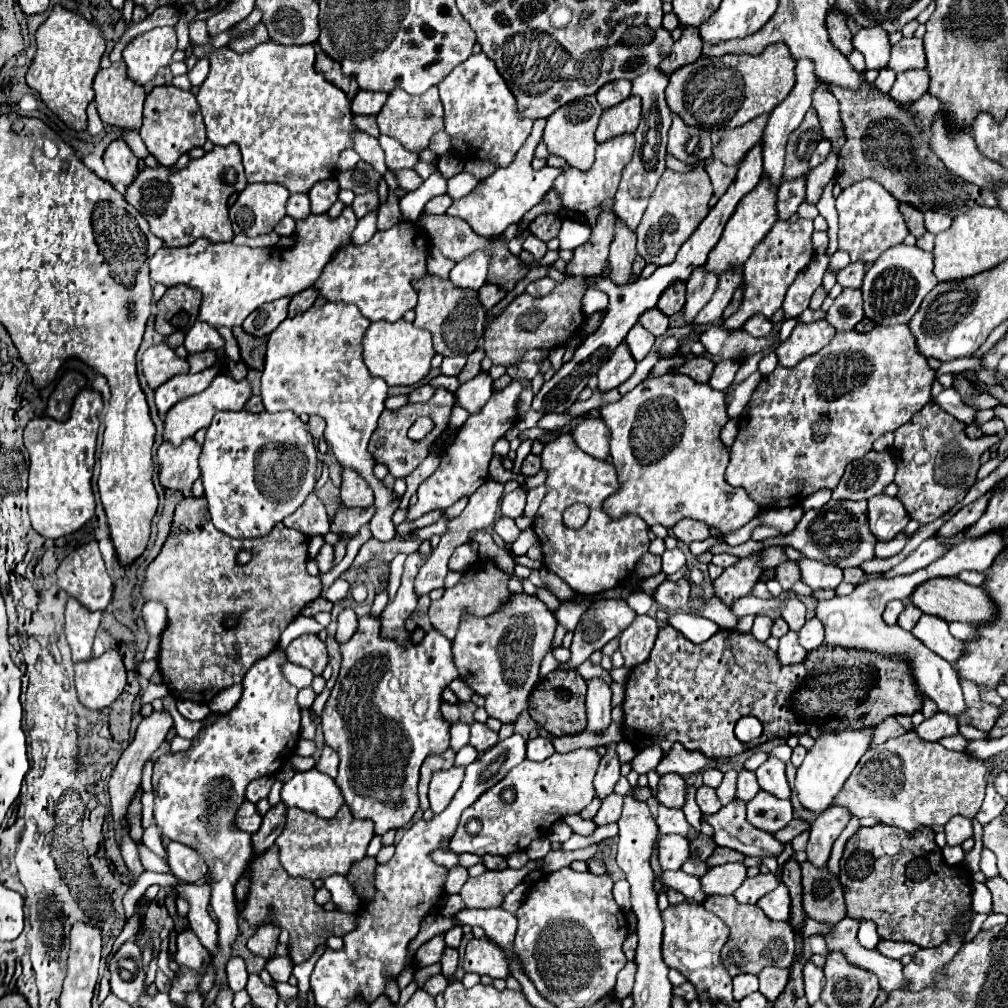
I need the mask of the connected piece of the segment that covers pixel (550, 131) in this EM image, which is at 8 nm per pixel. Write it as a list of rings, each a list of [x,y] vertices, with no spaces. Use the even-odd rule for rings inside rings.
[[[584,96],[584,98],[578,98],[574,102],[564,104],[562,108],[558,108],[558,112],[554,112],[548,118],[544,138],[542,138],[544,144],[548,146],[548,152],[564,158],[570,166],[574,166],[578,170],[588,170],[594,164],[594,148],[596,148],[594,130],[596,130],[600,114],[602,114],[602,108],[600,108],[596,96]]]

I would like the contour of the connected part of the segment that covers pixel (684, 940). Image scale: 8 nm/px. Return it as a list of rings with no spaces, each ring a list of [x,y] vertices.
[[[678,904],[668,906],[662,912],[664,920],[664,942],[662,942],[662,956],[668,968],[680,970],[688,982],[696,986],[698,992],[708,990],[712,1002],[722,1000],[726,1004],[732,1004],[732,978],[720,964],[720,948],[728,940],[728,928],[726,924],[714,916],[712,912],[704,910],[702,906],[692,904]]]

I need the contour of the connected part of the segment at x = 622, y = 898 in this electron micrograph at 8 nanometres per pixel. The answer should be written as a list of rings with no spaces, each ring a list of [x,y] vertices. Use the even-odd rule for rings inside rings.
[[[626,880],[614,884],[614,900],[624,912],[630,912],[630,884],[626,884]]]

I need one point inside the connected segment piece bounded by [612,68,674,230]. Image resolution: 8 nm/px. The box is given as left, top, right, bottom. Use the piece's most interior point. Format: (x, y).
(640, 177)

